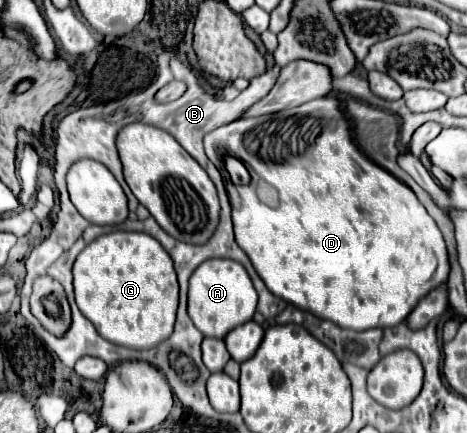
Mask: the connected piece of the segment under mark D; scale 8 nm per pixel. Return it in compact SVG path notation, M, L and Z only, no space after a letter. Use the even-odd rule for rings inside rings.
M320 97L314 101L308 101L300 107L296 107L296 113L292 111L280 111L280 113L272 113L272 115L262 115L262 117L254 117L254 119L238 119L232 121L228 125L222 125L214 131L210 131L204 137L204 147L206 147L206 155L208 159L220 169L220 173L224 175L224 159L226 155L234 155L238 157L248 173L252 175L252 181L248 185L232 185L228 183L228 195L230 195L230 203L232 203L232 221L234 221L234 233L236 233L236 243L242 247L242 251L250 257L254 269L258 269L258 275L262 277L262 281L266 283L266 287L280 299L314 313L316 317L328 319L340 327L346 329L384 329L384 327L394 327L398 323L402 323L406 319L406 315L416 307L416 303L426 297L430 291L438 289L440 285L444 285L448 281L450 275L450 261L448 261L448 249L446 249L446 241L442 231L438 229L436 221L428 215L428 211L420 205L418 197L398 179L394 179L394 175L382 171L382 167L378 167L376 163L372 163L366 155L360 153L360 149L352 143L350 139L350 131L348 131L348 121L340 111L340 101L336 97ZM260 181L268 181L268 185L276 187L278 191L278 207L268 207L264 205L258 195L258 183Z

